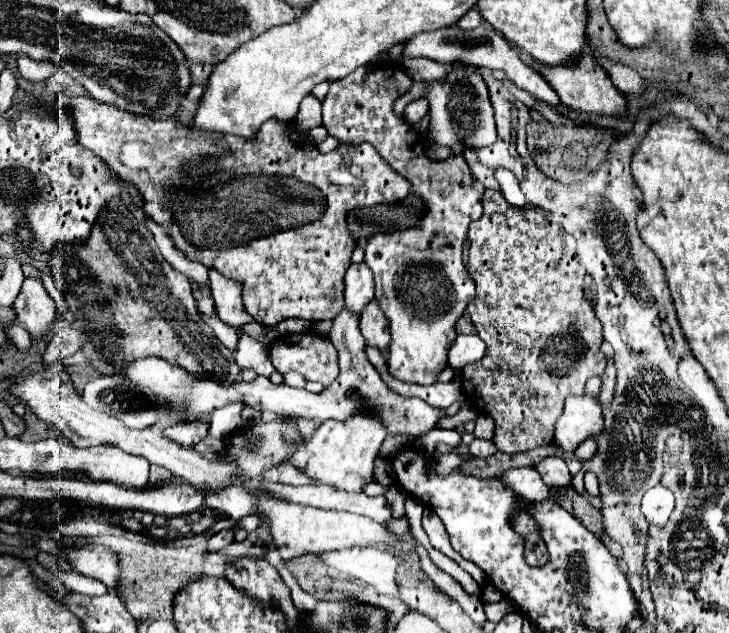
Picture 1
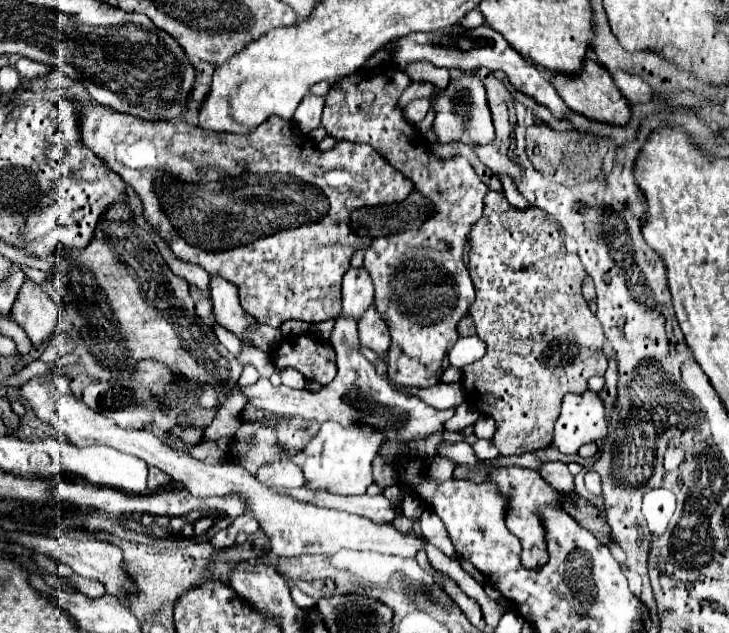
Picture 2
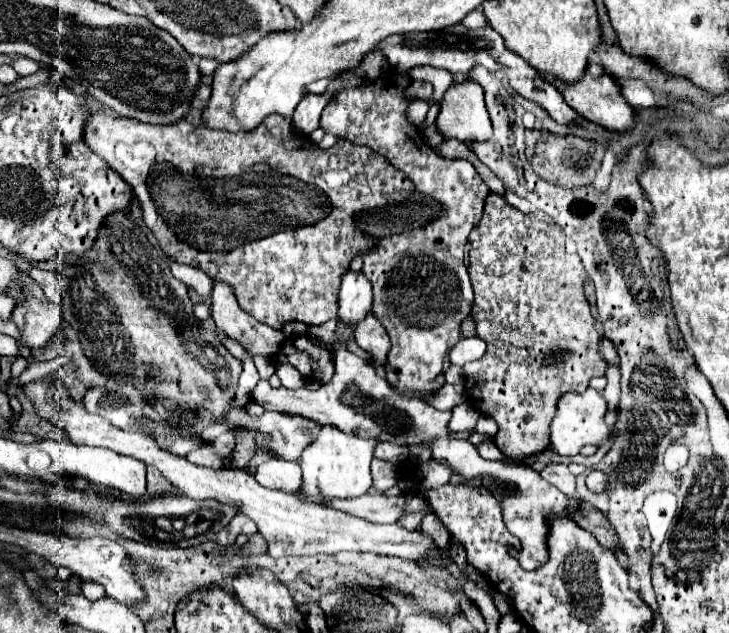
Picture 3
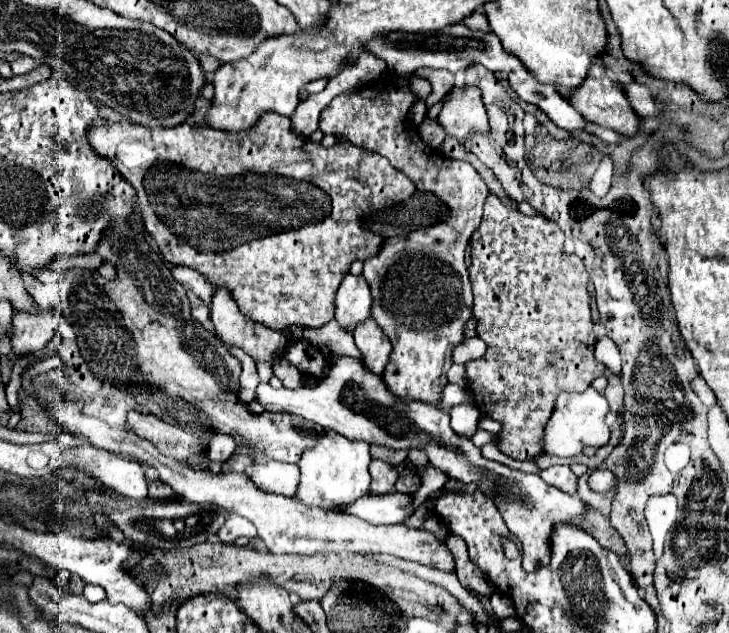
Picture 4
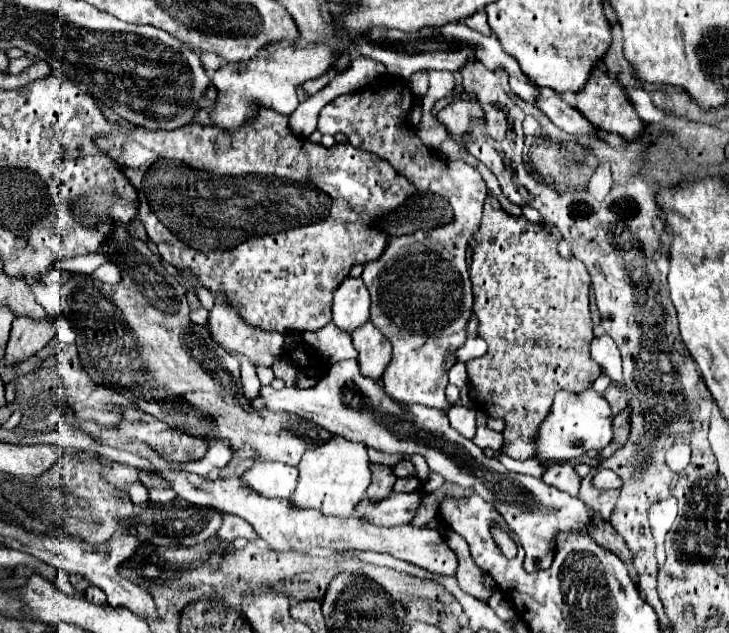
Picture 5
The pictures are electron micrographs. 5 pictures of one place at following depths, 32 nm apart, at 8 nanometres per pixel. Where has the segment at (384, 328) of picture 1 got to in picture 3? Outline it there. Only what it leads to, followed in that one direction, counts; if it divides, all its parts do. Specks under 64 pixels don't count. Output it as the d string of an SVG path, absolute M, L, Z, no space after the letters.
M368 314L368 318L362 320L360 324L356 324L354 338L356 338L356 344L370 354L370 364L374 368L380 368L386 364L386 358L390 352L390 338L384 332L382 324L376 318L372 318L372 314Z

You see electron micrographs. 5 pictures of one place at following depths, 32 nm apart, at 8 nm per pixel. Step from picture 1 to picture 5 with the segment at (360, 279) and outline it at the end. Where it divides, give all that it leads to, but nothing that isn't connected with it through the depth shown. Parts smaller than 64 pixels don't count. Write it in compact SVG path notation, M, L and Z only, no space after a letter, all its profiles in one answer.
M346 278L334 292L332 322L342 332L354 332L368 322L370 296L360 278Z

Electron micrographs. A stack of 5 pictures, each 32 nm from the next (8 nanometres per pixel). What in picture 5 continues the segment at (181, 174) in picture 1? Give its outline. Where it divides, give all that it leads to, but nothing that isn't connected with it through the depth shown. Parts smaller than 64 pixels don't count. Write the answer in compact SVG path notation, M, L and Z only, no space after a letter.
M260 108L256 116L248 120L248 124L242 124L232 130L218 128L218 126L190 124L188 128L178 128L176 132L148 132L144 128L134 126L130 128L128 134L116 128L112 136L102 136L98 144L100 148L108 148L112 152L112 158L118 160L120 168L124 168L124 174L132 180L134 188L138 190L138 198L140 198L138 216L148 232L148 238L158 246L160 256L174 268L188 270L212 294L226 294L226 300L236 308L236 312L246 320L246 324L260 328L264 332L278 332L278 334L284 334L284 330L310 332L326 326L332 320L332 312L330 312L332 294L348 278L350 268L356 264L366 264L370 260L376 260L386 250L390 236L388 232L378 228L380 216L392 214L400 204L404 204L416 192L414 184L410 184L386 160L380 160L376 154L354 148L348 142L324 148L322 144L314 144L308 138L298 138L290 132L288 118L272 112L270 108Z

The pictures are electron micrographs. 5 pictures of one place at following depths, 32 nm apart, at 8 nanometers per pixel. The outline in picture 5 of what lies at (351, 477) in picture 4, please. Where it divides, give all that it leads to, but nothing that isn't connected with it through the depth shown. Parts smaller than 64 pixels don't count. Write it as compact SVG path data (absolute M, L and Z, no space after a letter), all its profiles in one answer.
M334 436L330 442L308 450L300 460L300 478L294 494L288 498L294 508L318 510L326 516L348 518L356 504L364 498L364 492L370 484L370 462L364 444L356 444Z

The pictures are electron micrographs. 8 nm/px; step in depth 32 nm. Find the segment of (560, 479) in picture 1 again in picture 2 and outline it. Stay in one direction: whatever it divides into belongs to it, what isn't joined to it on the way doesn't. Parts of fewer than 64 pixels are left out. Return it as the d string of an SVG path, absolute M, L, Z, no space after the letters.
M546 462L540 468L540 476L552 484L554 488L558 488L562 494L574 496L574 476L570 474L568 466L562 462Z

